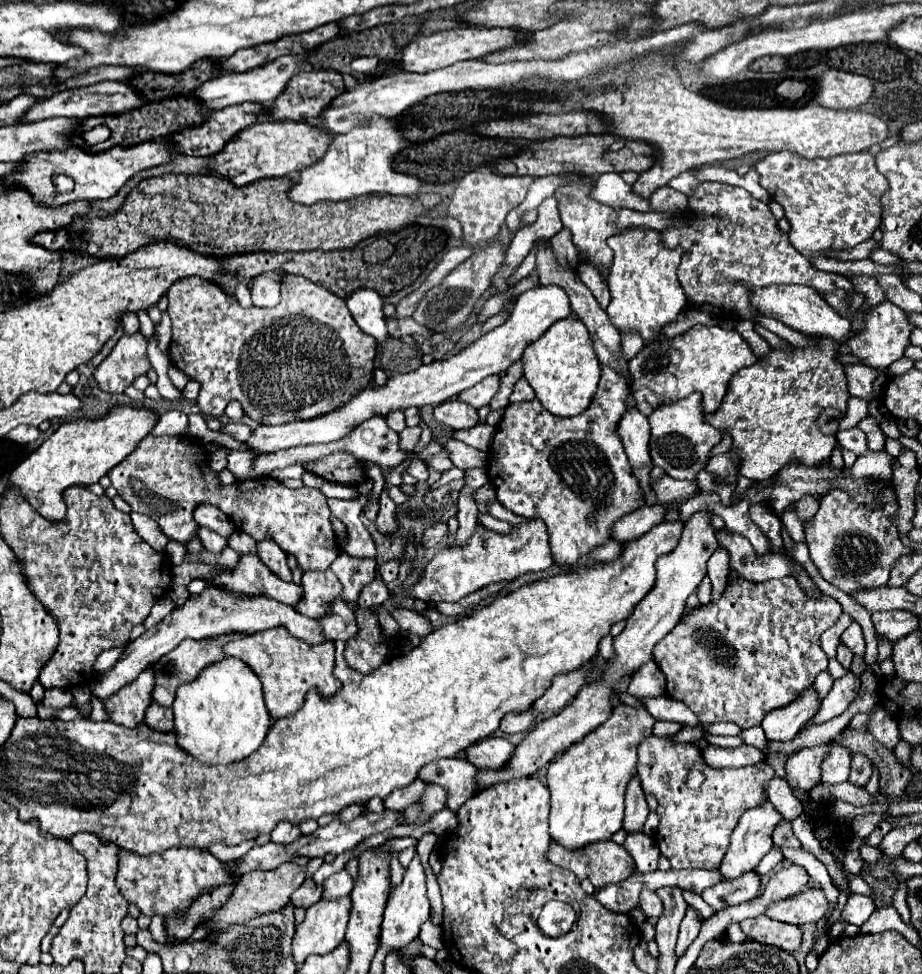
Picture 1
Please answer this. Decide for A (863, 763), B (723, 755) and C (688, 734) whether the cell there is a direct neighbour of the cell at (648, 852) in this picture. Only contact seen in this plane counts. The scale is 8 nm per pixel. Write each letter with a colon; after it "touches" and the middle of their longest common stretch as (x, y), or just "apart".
A: apart
B: apart
C: apart

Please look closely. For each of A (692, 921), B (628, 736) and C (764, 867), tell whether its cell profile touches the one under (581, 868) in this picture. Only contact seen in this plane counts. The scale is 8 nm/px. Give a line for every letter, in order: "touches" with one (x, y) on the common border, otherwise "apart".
A: apart
B: touches (580, 847)
C: apart

